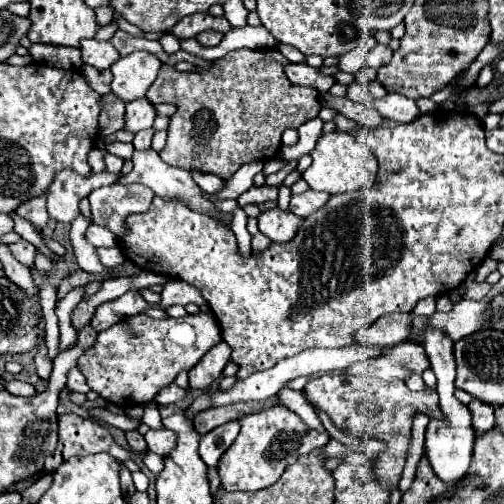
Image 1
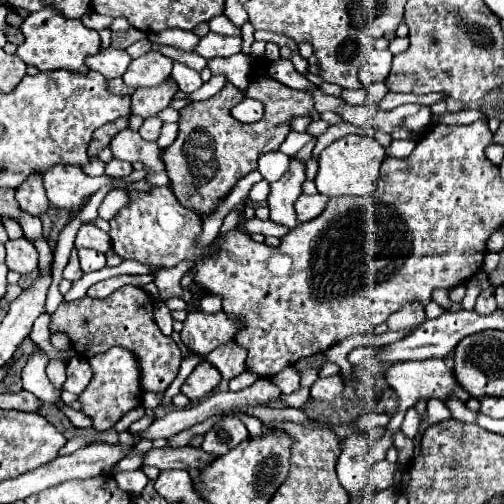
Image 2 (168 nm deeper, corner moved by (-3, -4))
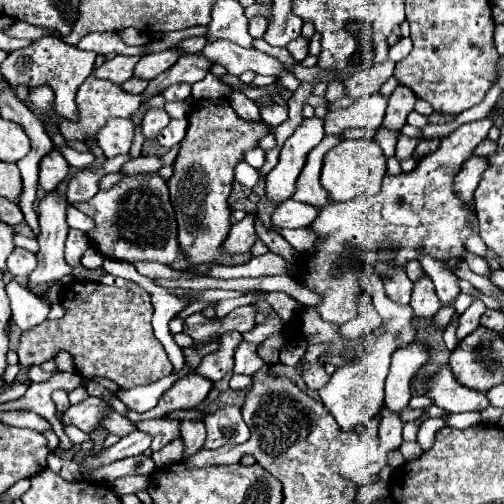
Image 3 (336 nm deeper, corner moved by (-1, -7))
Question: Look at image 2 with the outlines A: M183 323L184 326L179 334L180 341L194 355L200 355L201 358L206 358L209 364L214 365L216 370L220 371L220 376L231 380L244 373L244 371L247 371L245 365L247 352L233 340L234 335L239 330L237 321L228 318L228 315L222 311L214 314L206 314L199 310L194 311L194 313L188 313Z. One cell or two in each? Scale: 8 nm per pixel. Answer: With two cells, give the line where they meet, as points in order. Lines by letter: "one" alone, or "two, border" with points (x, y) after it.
A: two, border (233, 340), (228, 340), (214, 348), (206, 357)

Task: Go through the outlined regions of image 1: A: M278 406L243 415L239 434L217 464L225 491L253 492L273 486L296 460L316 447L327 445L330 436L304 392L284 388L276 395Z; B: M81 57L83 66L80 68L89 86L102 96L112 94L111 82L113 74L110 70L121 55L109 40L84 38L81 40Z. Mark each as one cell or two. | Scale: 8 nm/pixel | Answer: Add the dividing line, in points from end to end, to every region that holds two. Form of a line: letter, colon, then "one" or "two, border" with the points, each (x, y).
A: two, border (278, 406), (282, 405), (292, 410), (309, 427), (324, 431)
B: two, border (83, 64), (90, 64), (98, 70), (109, 69)

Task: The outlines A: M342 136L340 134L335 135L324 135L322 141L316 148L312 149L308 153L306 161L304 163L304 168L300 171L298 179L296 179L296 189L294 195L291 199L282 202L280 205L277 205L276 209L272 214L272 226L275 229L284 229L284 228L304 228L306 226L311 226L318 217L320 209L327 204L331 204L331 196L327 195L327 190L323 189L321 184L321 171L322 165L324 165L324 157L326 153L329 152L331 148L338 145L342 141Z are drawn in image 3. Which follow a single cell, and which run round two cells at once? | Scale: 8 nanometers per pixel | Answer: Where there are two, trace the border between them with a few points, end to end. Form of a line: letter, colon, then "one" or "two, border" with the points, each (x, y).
A: two, border (291, 199), (309, 203), (319, 209)

